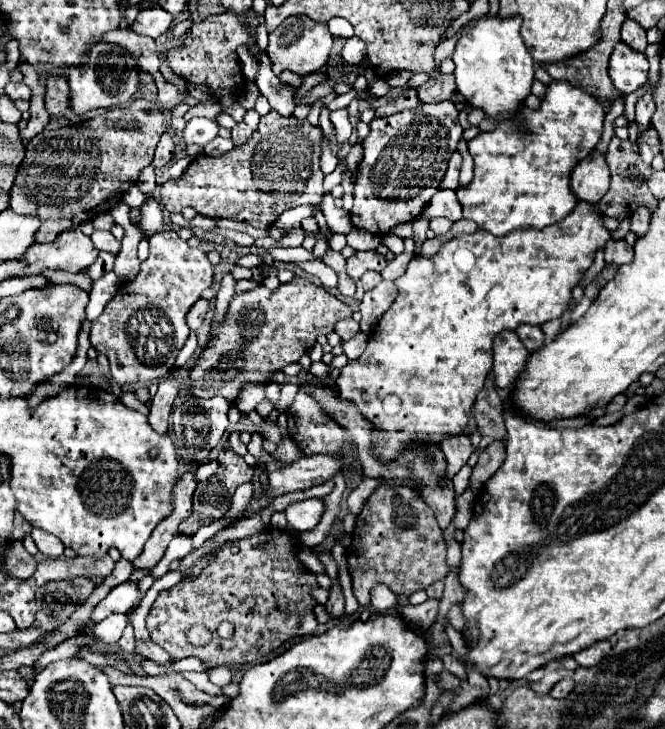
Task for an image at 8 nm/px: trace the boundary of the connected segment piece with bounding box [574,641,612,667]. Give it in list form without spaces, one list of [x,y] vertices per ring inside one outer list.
[[[598,641],[590,649],[584,649],[584,651],[576,653],[574,659],[578,661],[580,667],[594,667],[606,653],[610,653],[610,649],[612,649],[612,645],[608,641]]]

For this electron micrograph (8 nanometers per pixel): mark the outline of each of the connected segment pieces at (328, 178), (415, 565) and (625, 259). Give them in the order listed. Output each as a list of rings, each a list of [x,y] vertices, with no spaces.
[[[342,163],[338,164],[336,169],[329,175],[326,175],[323,183],[323,191],[325,193],[330,192],[336,184],[340,184],[342,180],[342,175],[348,171],[345,165]]]
[[[380,485],[356,517],[352,543],[346,547],[352,591],[360,607],[368,607],[374,585],[386,585],[394,595],[412,595],[448,575],[446,541],[432,509],[410,487]]]
[[[608,241],[604,253],[606,253],[606,263],[618,267],[630,263],[634,257],[634,251],[630,245],[626,245],[626,241]]]

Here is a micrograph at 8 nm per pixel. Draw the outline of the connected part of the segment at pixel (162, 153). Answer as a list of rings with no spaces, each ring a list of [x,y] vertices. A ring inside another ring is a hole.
[[[162,135],[152,165],[154,165],[156,169],[160,169],[160,167],[164,167],[164,165],[172,159],[172,155],[174,155],[174,141],[172,141],[170,135]]]

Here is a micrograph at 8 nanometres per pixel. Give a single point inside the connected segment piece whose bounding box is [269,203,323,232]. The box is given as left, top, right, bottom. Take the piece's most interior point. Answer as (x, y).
(292, 218)

